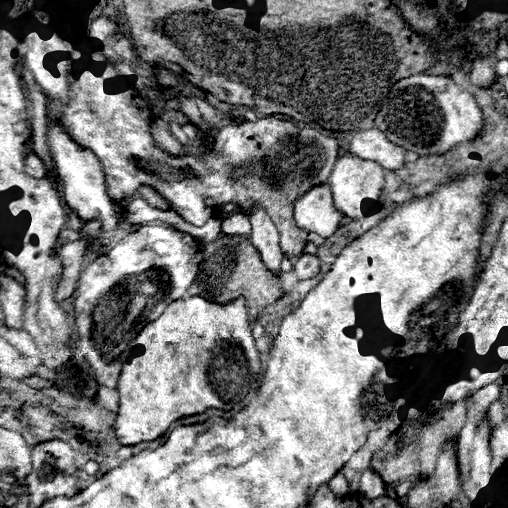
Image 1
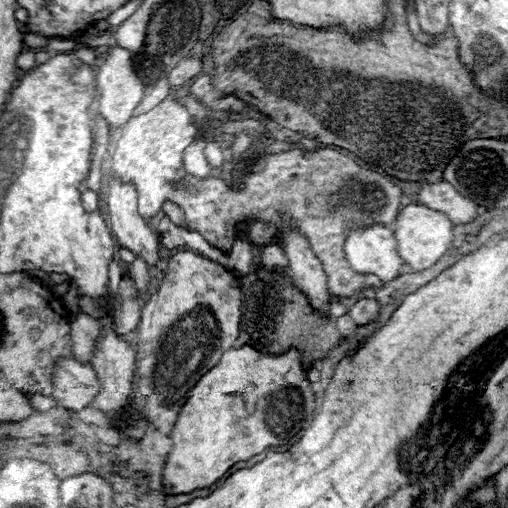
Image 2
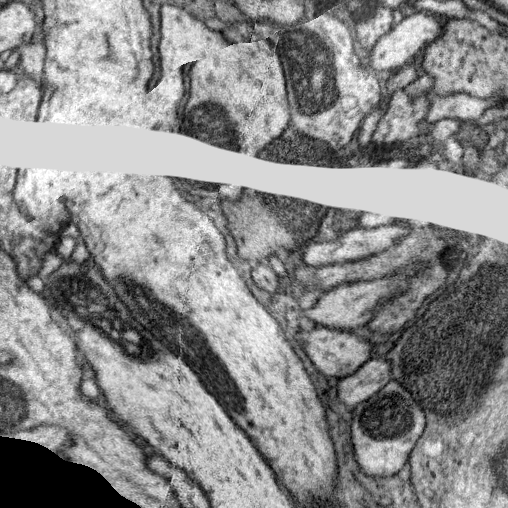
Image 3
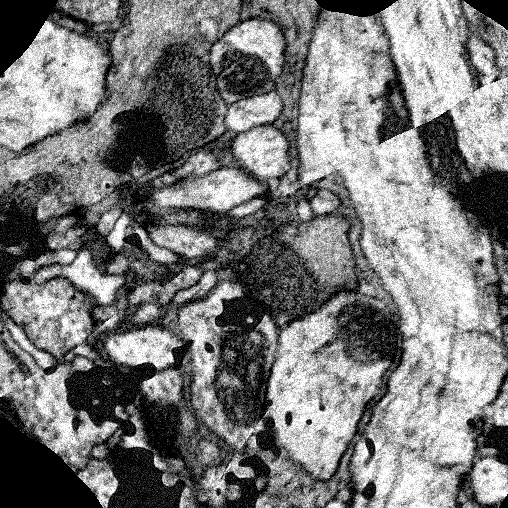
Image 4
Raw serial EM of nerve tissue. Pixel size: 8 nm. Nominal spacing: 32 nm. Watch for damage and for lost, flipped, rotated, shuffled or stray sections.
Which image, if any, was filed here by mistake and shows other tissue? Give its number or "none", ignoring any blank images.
none

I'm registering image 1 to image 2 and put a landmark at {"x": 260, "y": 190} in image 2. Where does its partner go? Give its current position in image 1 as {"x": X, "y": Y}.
{"x": 227, "y": 169}

